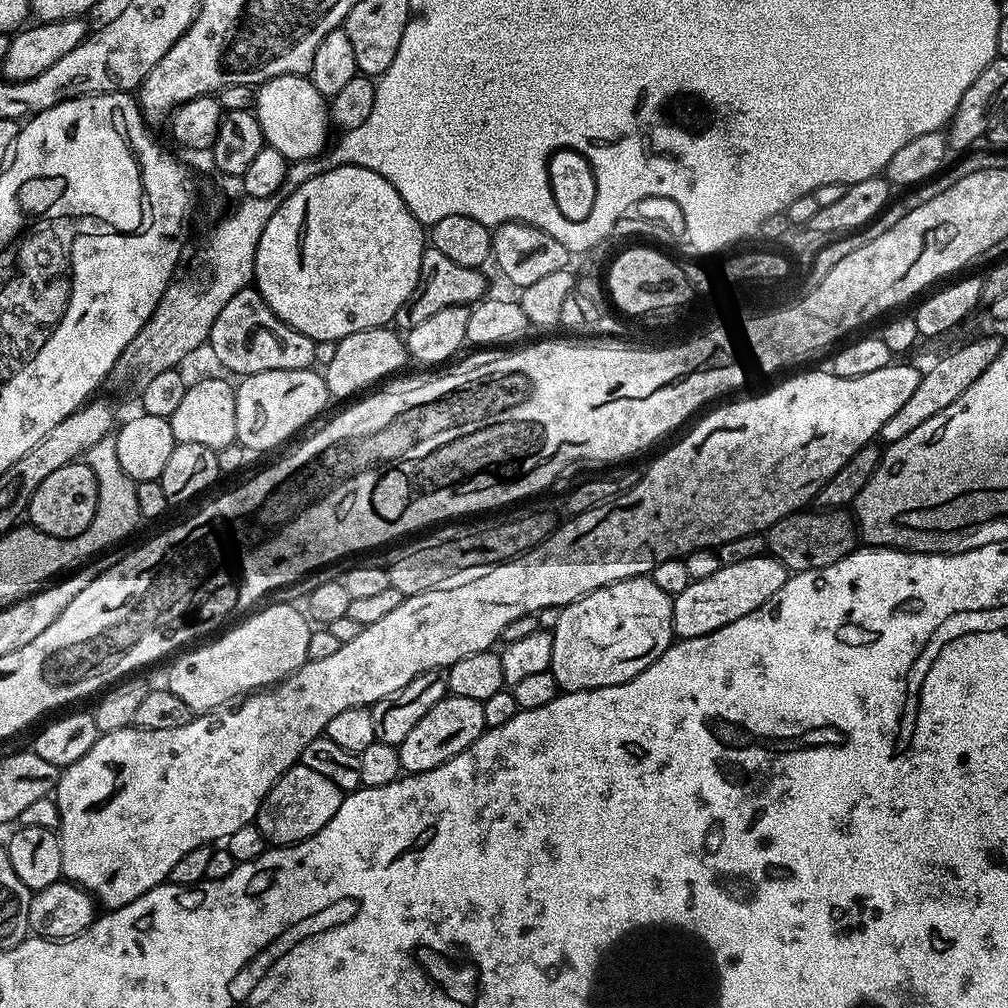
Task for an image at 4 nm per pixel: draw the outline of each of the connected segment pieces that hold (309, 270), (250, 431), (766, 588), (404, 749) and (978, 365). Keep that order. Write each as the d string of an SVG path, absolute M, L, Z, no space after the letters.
M343 164L310 178L310 182L302 182L302 186L298 186L287 198L280 201L278 210L272 215L270 222L266 222L266 230L262 230L262 238L258 242L254 287L260 293L260 297L270 306L270 310L274 310L274 314L278 314L278 318L282 318L282 322L286 322L294 330L306 334L314 341L337 341L350 334L358 334L362 330L391 325L395 321L402 302L410 298L418 282L425 247L425 229L420 221L414 218L406 202L402 202L398 190L394 190L394 186L390 186L390 182L386 182L386 178L382 178L382 174L374 170L366 170L362 166L353 164Z
M312 368L302 370L266 370L262 374L243 377L236 389L236 439L242 446L264 454L288 440L299 428L304 428L330 403L323 375Z
M771 554L746 558L742 562L721 564L716 573L707 578L690 580L686 590L674 596L672 602L672 631L681 640L710 634L738 618L746 618L762 602L770 602L789 578L789 570Z
M446 695L418 721L418 726L402 738L398 745L400 750L400 767L405 773L434 770L434 766L442 766L442 762L450 762L454 754L462 754L485 732L482 718L482 703L474 698L458 698Z
M980 336L977 340L968 340L961 348L956 348L953 352L938 357L928 369L926 367L923 369L914 395L888 419L886 426L882 426L879 439L885 445L898 442L906 438L910 430L918 430L918 426L926 422L926 418L934 418L934 414L942 414L942 410L946 410L950 402L958 402L958 398L962 398L962 393L978 378L982 378L986 366L990 366L990 362L998 358L1001 347L1002 341L998 337Z

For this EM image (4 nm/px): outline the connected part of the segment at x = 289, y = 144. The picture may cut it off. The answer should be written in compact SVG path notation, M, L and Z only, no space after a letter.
M307 75L279 76L259 85L254 92L254 111L262 126L265 145L278 150L290 162L311 160L325 151L330 133L328 106L329 101Z

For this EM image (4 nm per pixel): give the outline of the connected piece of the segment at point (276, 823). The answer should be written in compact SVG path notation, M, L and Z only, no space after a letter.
M297 763L266 794L254 823L262 830L265 841L276 846L295 844L297 840L305 840L322 830L322 826L326 826L330 818L334 818L341 799L340 788L334 786L330 778L317 774L305 764Z

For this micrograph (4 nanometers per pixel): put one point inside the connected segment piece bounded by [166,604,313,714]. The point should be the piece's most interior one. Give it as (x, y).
(262, 651)

